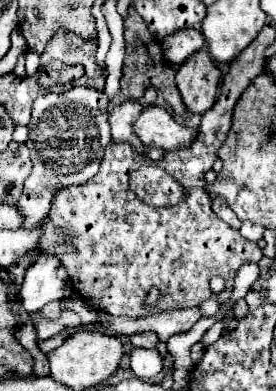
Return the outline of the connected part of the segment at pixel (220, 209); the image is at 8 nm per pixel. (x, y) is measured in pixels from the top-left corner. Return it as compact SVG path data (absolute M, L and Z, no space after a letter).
M212 199L212 211L214 211L224 223L228 223L232 229L240 229L242 221L232 213L232 209L228 209L228 205L224 205L224 201Z

